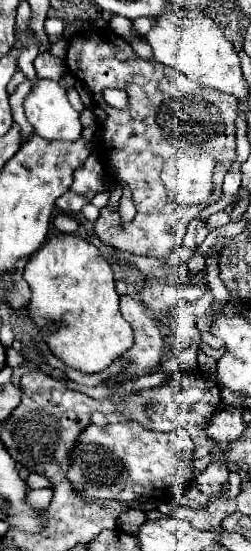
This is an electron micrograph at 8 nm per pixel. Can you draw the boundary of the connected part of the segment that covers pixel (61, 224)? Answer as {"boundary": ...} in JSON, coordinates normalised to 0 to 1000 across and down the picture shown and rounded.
{"boundary":[[[243,387],[219,392],[211,407],[231,419],[263,425],[287,425],[311,414],[307,401],[287,392]]]}

